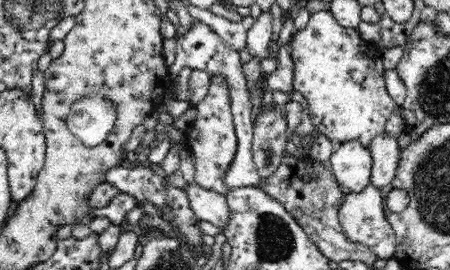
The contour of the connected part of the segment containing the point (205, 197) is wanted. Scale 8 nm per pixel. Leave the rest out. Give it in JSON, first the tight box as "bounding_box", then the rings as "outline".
{"bounding_box":[184,183,231,228],"outline":[[[195,183],[187,185],[184,191],[189,197],[193,212],[200,221],[207,220],[219,228],[225,228],[229,224],[231,211],[225,195],[207,190]]]}

